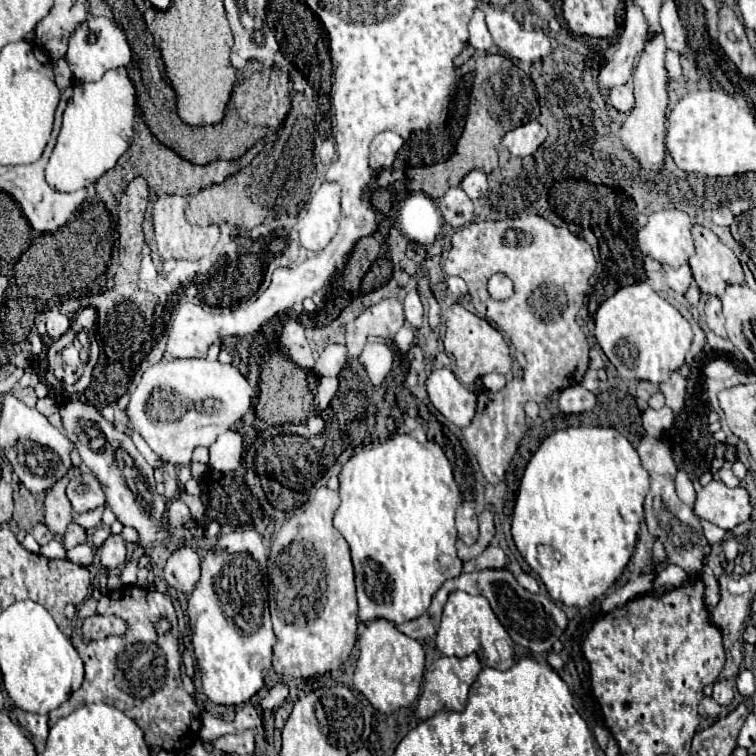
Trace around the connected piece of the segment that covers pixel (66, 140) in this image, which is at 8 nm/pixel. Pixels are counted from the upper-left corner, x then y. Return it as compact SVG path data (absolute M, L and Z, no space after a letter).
M123 67L107 71L95 83L75 83L73 97L63 113L63 127L57 137L57 145L45 169L47 183L57 191L77 191L97 183L97 179L117 165L117 159L129 149L133 141L133 121L135 121L135 89Z

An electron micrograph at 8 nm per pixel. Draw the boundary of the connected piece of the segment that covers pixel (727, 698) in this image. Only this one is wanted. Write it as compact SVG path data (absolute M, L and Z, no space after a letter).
M721 679L713 685L713 699L719 703L719 705L729 705L733 701L733 695L735 695L735 683L733 679Z

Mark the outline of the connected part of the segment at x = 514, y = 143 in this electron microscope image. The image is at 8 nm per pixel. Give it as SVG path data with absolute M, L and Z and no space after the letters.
M531 121L527 125L521 125L513 131L509 131L503 137L503 147L507 147L513 155L529 157L539 149L539 145L545 139L547 139L547 129L543 125L539 125L537 121Z

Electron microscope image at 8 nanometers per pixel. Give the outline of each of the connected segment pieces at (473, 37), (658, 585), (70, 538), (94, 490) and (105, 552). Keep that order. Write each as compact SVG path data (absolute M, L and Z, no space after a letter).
M475 11L473 19L469 23L469 45L475 47L481 53L487 53L493 45L491 33L487 31L487 25L485 25L485 19L483 19L481 11Z
M669 565L667 569L663 569L663 571L657 575L653 591L655 591L655 593L663 593L663 591L669 591L669 589L675 589L675 587L683 585L687 579L689 579L689 575L687 575L681 567Z
M71 523L71 525L67 527L65 535L63 535L63 545L65 545L65 549L73 549L75 545L85 543L85 539L87 539L87 531L85 531L83 527Z
M91 473L73 477L71 483L67 485L67 497L77 513L91 511L95 507L105 505L103 487L101 487L99 479L95 479L95 475L91 475Z
M109 535L101 547L101 565L107 569L119 569L127 559L125 541L121 535Z

